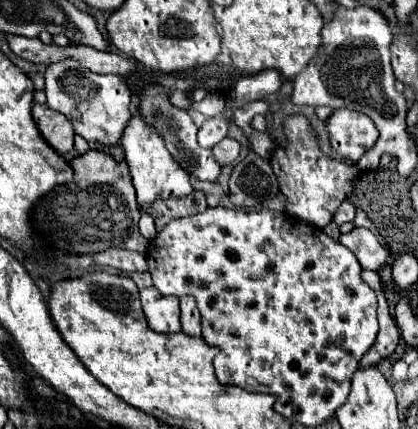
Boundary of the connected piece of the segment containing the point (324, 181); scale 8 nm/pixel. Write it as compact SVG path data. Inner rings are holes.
M291 115L285 119L285 135L287 135L287 145L277 147L269 163L279 179L281 193L287 197L287 211L307 223L325 227L327 223L331 223L343 199L351 193L351 185L359 169L357 165L345 165L323 155L311 133L309 121L301 115Z

